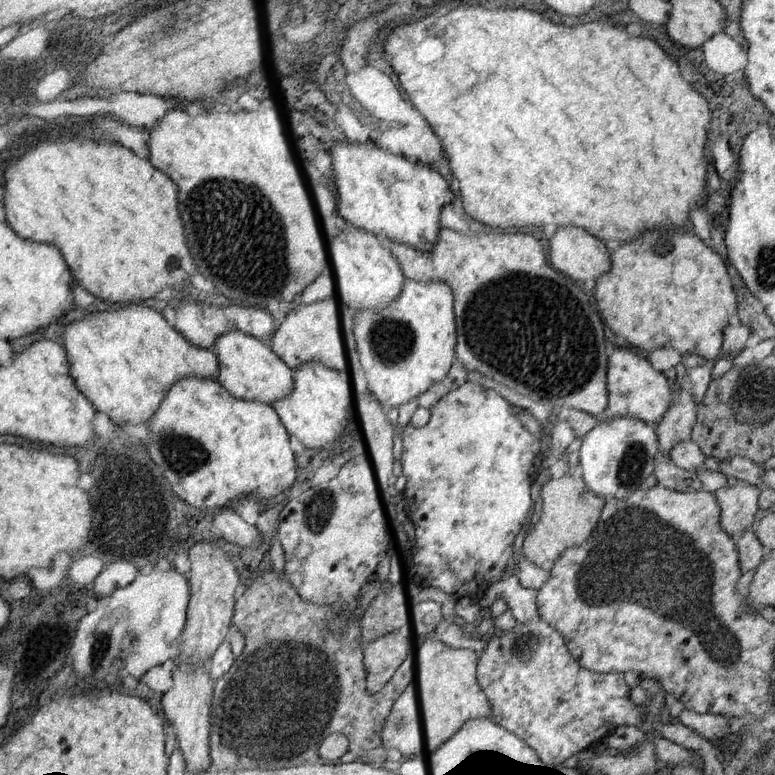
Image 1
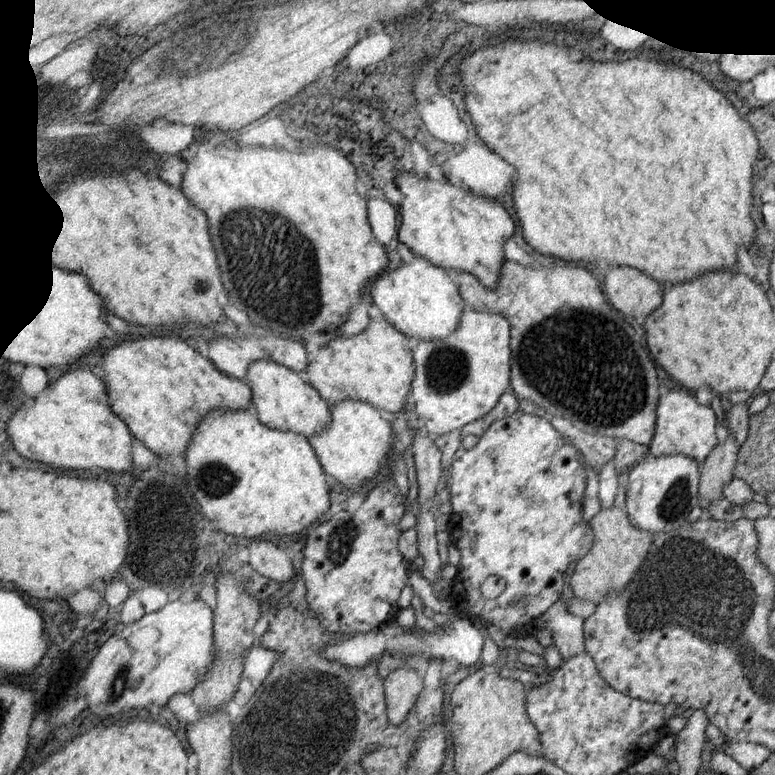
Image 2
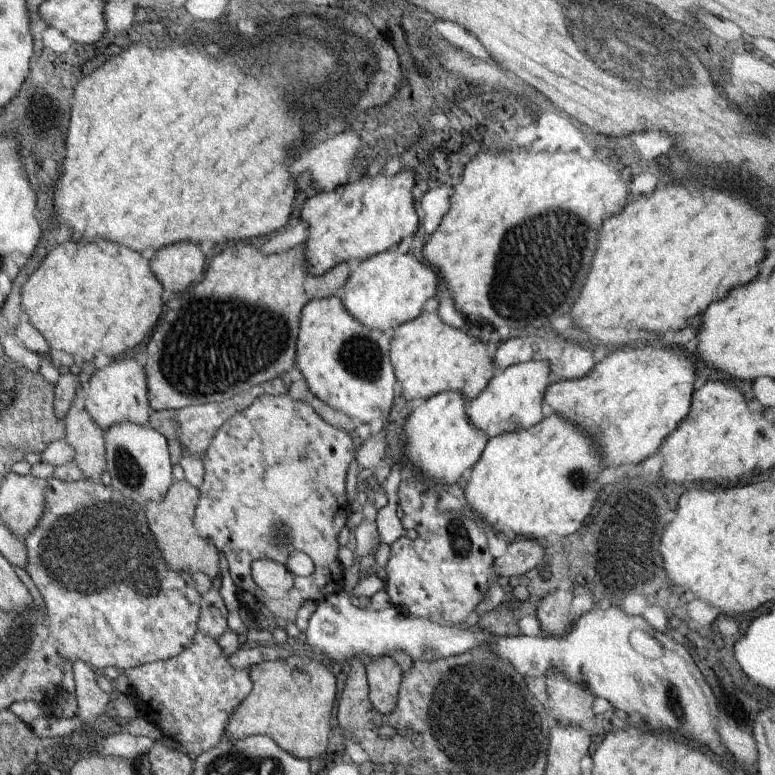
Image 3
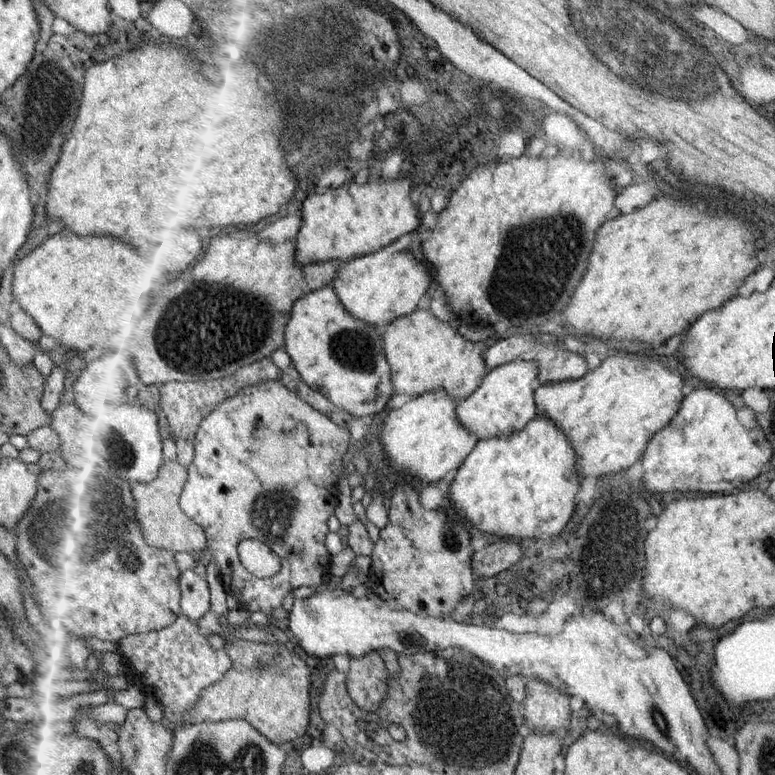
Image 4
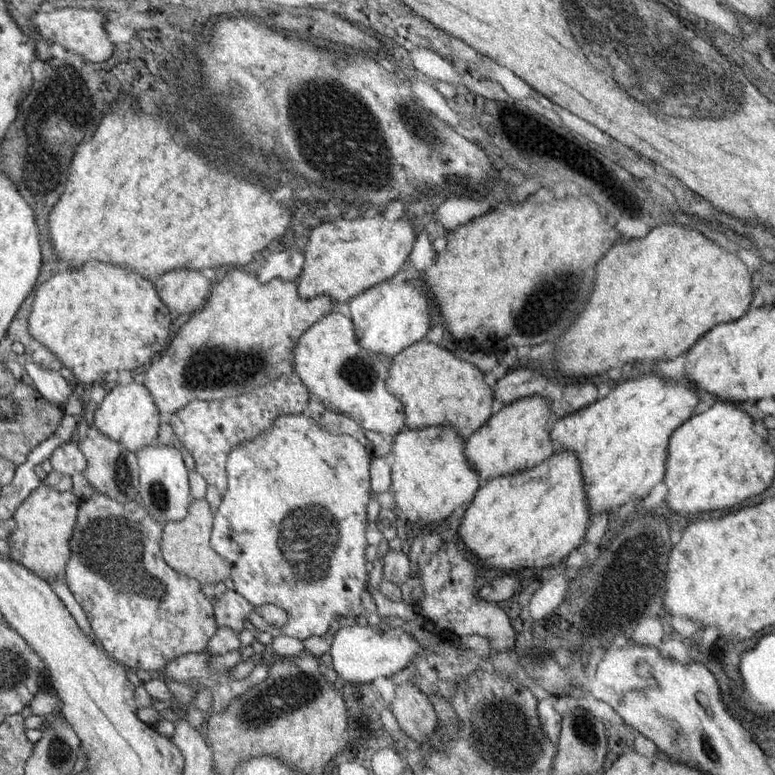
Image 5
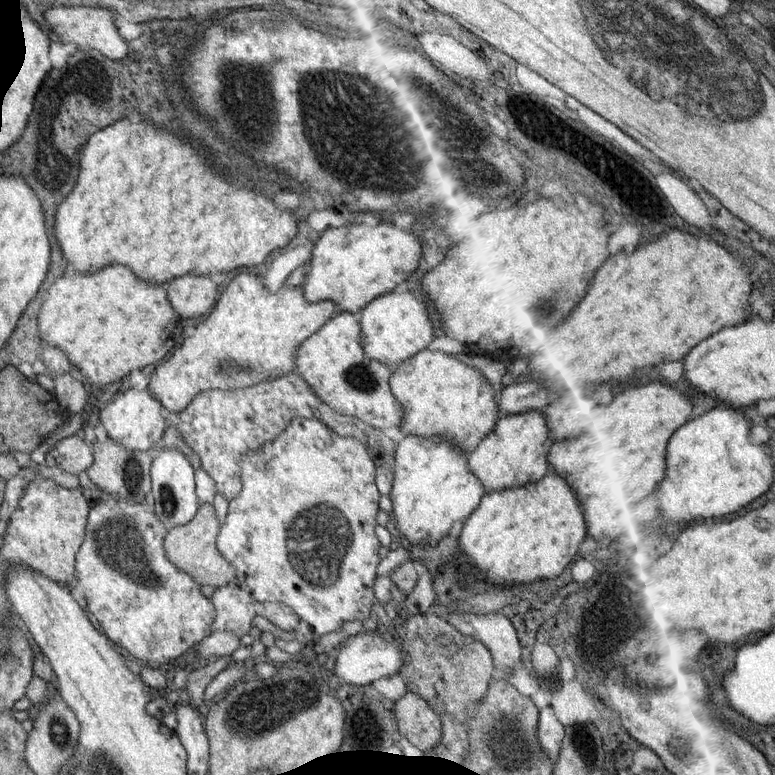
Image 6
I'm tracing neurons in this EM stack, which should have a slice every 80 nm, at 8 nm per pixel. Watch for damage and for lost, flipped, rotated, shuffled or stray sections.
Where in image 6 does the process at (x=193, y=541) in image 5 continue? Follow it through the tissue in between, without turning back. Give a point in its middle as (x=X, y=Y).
(x=193, y=550)

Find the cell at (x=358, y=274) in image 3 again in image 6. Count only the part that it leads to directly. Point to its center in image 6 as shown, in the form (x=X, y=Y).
(x=395, y=327)

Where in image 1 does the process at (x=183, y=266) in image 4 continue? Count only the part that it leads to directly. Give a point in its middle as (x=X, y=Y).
(x=581, y=257)

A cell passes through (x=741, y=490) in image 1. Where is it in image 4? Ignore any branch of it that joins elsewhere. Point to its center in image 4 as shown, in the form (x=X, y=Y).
(x=10, y=492)

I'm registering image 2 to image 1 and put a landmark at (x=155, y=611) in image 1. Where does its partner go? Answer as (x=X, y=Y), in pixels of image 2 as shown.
(x=181, y=633)

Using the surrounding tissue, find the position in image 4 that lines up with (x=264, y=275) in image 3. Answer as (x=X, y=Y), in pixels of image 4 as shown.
(x=265, y=254)

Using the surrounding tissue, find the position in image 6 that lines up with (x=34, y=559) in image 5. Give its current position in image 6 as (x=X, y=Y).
(x=40, y=550)

